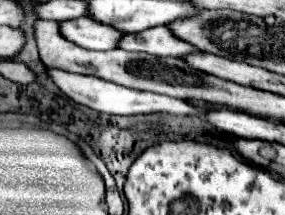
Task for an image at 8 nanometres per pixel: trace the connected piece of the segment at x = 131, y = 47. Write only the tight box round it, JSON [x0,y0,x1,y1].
[118,28,196,56]

